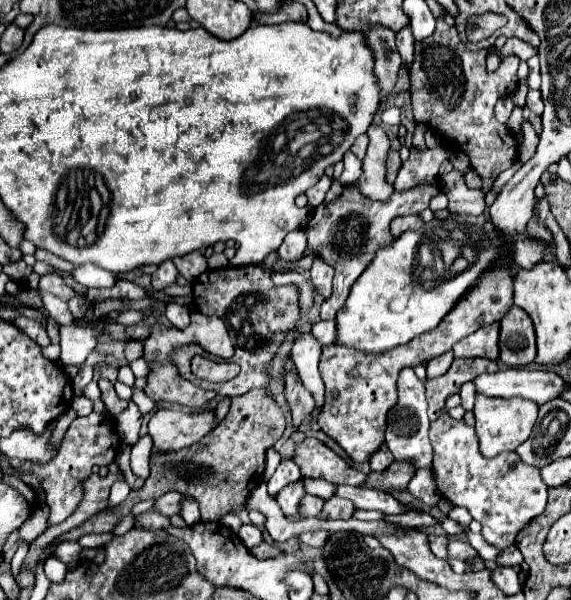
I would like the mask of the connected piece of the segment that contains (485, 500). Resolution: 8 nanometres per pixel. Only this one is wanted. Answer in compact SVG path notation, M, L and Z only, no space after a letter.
M442 414L430 424L430 444L434 448L434 476L440 496L454 506L464 506L472 518L482 524L482 536L494 548L504 550L512 546L518 532L544 512L548 486L542 482L540 470L520 462L516 452L484 458L478 450L474 428L466 426L464 420Z

